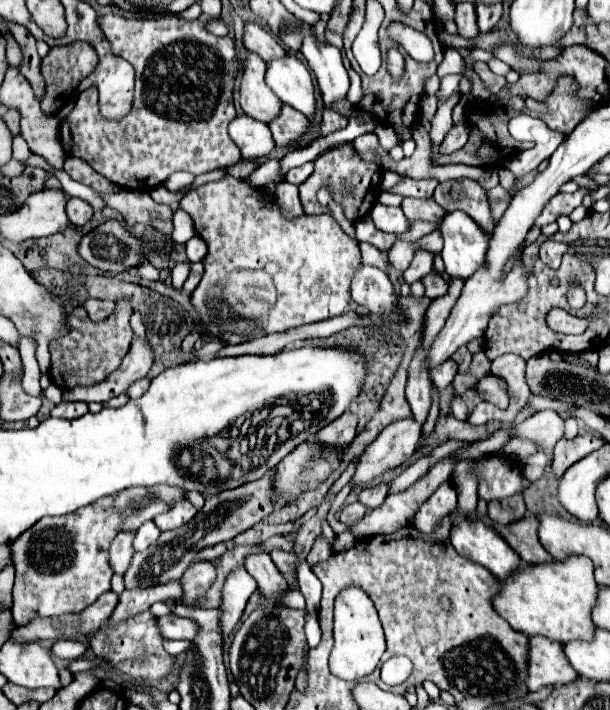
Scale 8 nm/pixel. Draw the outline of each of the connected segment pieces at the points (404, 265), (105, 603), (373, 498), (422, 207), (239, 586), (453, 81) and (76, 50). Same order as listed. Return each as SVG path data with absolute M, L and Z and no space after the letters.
M393 244L389 250L389 262L397 268L397 270L407 270L411 260L413 260L413 244Z
M107 590L103 596L99 596L95 604L87 606L79 614L63 614L57 618L35 618L31 620L31 624L11 628L9 640L27 644L37 640L57 642L57 640L77 640L83 636L89 638L103 626L103 622L109 620L117 602L119 596L113 590Z
M375 484L375 486L363 488L359 494L359 502L363 502L369 508L379 508L383 504L387 492L389 492L389 484Z
M405 198L403 204L403 214L409 222L413 220L429 220L429 222L435 222L439 218L445 216L445 210L439 208L435 204L433 198L425 198L425 200L419 200L419 198Z
M243 566L231 572L231 576L227 576L227 584L223 586L223 604L221 604L223 638L229 638L229 634L233 632L253 592L255 592L255 578Z
M463 74L445 76L445 78L441 80L441 88L439 88L439 92L437 92L437 100L441 102L441 100L447 100L449 96L453 96L453 94L461 94L461 92L459 92L459 82L461 82L461 78L463 78Z
M73 42L67 46L55 46L41 60L41 74L47 90L41 100L45 114L59 112L75 92L77 84L89 76L97 64L97 54L87 42Z

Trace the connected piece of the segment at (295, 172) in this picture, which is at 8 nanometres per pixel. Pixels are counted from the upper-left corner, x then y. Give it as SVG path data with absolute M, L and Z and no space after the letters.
M307 162L307 164L303 164L299 168L293 168L291 172L287 172L285 182L291 182L291 184L299 186L301 182L305 182L311 176L311 172L313 172L313 162Z

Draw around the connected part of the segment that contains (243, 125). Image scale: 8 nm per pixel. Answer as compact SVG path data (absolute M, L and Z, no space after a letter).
M237 116L229 124L229 134L239 146L243 158L265 160L275 148L275 140L271 136L269 126L249 116Z

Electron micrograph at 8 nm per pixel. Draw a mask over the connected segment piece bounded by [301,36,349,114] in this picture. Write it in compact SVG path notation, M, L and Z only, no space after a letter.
M315 36L305 40L301 52L317 76L325 108L341 114L333 108L333 104L343 100L349 90L349 74L341 62L341 52L333 46L323 46Z

